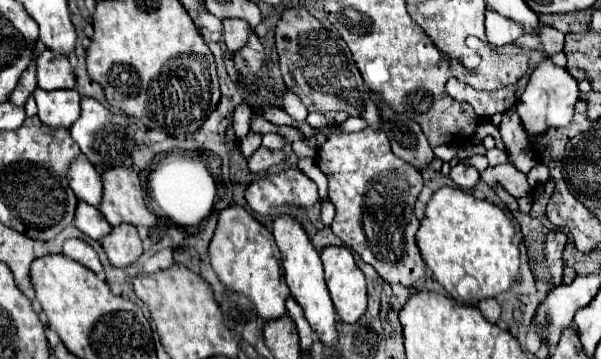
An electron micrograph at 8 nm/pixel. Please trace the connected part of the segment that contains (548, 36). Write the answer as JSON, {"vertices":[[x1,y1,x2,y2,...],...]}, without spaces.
{"vertices":[[538,24,540,26,540,38,542,38,542,42,544,42,544,52,546,54,556,54,556,52,562,52,562,48,564,48,564,34,562,32,558,32,556,28,552,28,552,26,544,26,544,24]]}

